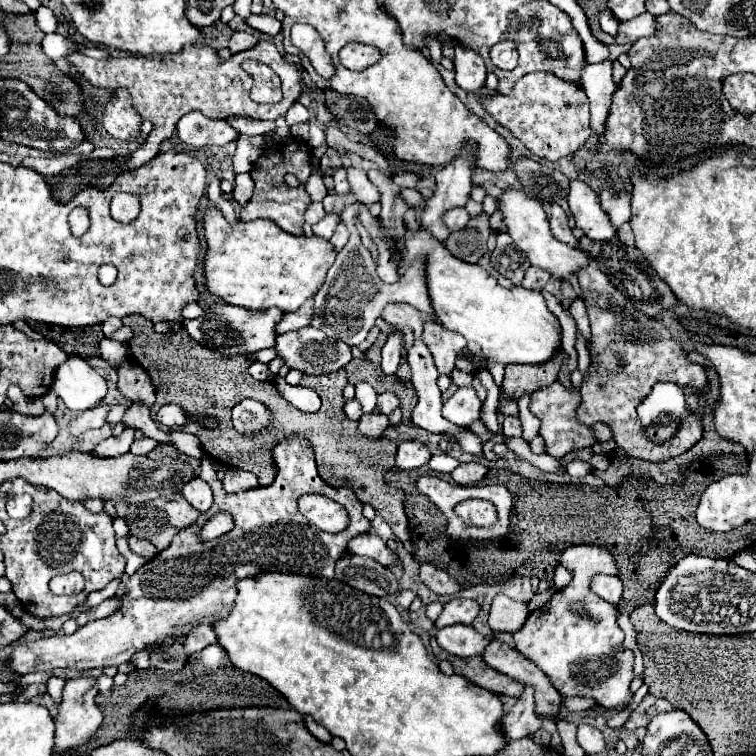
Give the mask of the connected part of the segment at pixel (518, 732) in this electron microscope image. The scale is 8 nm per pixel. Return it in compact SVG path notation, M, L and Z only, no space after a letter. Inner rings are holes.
M532 685L524 687L524 693L518 697L518 703L500 719L500 731L508 739L522 739L522 737L532 737L542 725L540 717L534 713L534 693Z

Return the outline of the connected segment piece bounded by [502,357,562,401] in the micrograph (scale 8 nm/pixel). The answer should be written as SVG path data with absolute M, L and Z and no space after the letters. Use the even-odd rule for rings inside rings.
M562 357L548 361L548 365L506 365L506 377L502 383L506 399L518 401L526 393L534 393L536 389L552 385L558 377L560 365Z

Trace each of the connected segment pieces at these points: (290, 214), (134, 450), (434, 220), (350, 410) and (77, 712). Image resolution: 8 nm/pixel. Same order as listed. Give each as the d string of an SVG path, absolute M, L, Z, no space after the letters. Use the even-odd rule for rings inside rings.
M288 141L288 143L280 143L278 151L274 155L262 153L250 175L254 179L254 195L250 199L250 203L246 207L242 207L240 219L242 221L254 221L254 219L270 219L274 221L280 229L284 229L290 235L302 235L302 225L304 225L304 211L310 203L310 195L304 189L304 183L310 177L310 169L312 169L312 155L310 155L310 145L304 141ZM292 173L298 177L300 185L298 187L288 187L284 183L284 177Z
M144 437L144 439L138 439L138 441L132 443L130 453L132 453L132 455L148 455L156 445L158 445L158 443L156 443L154 439L146 439L146 437Z
M466 145L464 153L460 153L460 157L454 163L438 171L436 191L426 199L420 225L440 243L444 243L446 237L450 235L450 229L442 221L442 215L448 209L464 207L470 199L470 191L472 191L470 175L474 169L472 153L474 153L472 145Z
M352 397L352 399L346 401L344 411L346 411L346 417L352 419L352 421L358 421L362 417L362 405L360 405L360 401L356 397Z
M80 675L76 679L68 679L62 689L62 703L56 723L56 751L84 745L102 723L102 713L94 703L98 693L98 685L94 677Z

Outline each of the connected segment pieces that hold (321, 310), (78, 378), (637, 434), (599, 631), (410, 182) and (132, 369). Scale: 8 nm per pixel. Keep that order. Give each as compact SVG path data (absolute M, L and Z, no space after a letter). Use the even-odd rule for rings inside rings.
M350 227L350 241L338 253L334 265L328 269L322 289L314 297L316 299L316 315L312 319L312 327L322 329L332 339L346 341L348 345L360 345L366 339L366 333L370 331L370 327L374 327L374 321L380 317L380 311L384 309L384 305L396 303L396 301L410 303L418 311L428 313L440 325L440 319L436 317L430 295L428 295L424 263L426 263L424 257L418 257L406 269L406 273L400 277L398 283L386 285L374 273L374 263L372 263L370 251L362 245L356 227Z
M78 355L56 367L52 389L72 411L92 409L108 393L106 379Z
M588 257L588 265L574 275L582 287L586 311L590 317L590 367L580 385L580 421L586 425L594 425L598 421L606 423L614 433L616 445L626 449L630 457L660 463L682 455L702 439L702 417L688 415L680 421L680 427L672 439L666 443L654 443L646 439L636 407L644 401L644 397L648 397L650 387L656 383L676 383L682 387L694 387L698 393L704 393L708 389L706 369L686 357L686 351L670 335L662 321L652 319L636 309L634 301L624 297L610 283L610 279L602 275L592 257Z
M576 545L568 547L562 553L562 565L570 567L574 577L568 587L556 591L552 599L530 613L526 623L512 633L514 647L534 661L550 679L550 683L556 687L556 691L564 697L578 695L578 697L590 697L596 703L604 707L616 707L620 703L630 703L630 683L634 679L632 673L632 663L634 663L634 653L626 649L624 653L614 653L616 643L624 643L624 633L616 623L618 609L598 595L594 595L588 585L590 579L596 573L608 573L608 575L618 575L614 557L602 549L602 547L590 547L590 545ZM582 599L590 613L600 619L600 623L590 623L582 617L576 617L568 611L568 603Z
M397 173L392 176L395 184L404 188L414 188L418 177L414 173Z
M130 359L122 361L122 365L118 369L118 391L130 403L140 403L148 409L152 409L152 405L156 403L154 385L152 385L150 377L144 373L144 369L140 369Z

